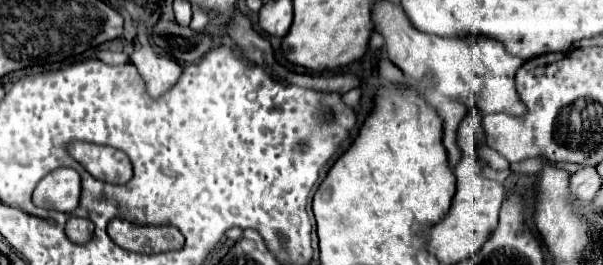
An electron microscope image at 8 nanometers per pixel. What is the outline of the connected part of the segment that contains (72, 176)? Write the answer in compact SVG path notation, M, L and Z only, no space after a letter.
M55 169L37 183L33 191L33 203L43 209L69 213L77 207L79 193L81 193L79 173L75 169Z

